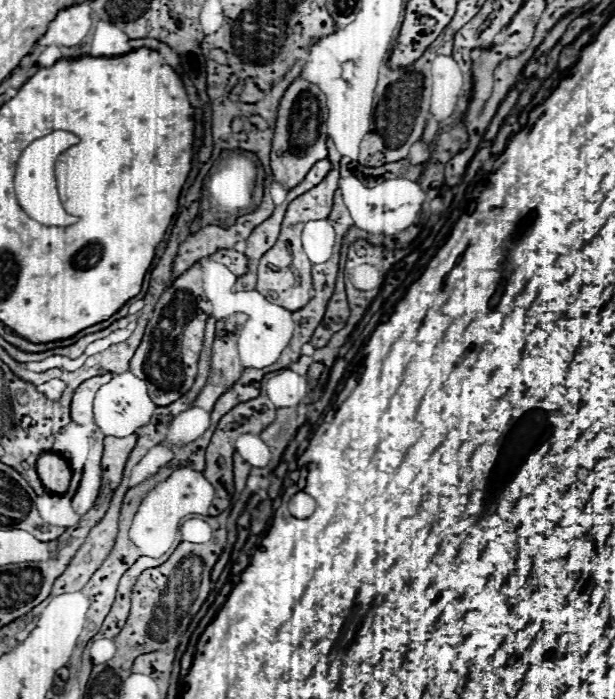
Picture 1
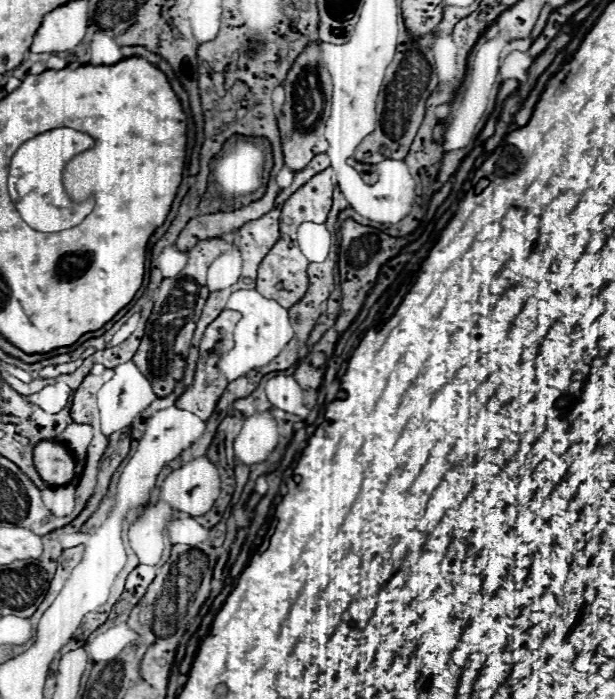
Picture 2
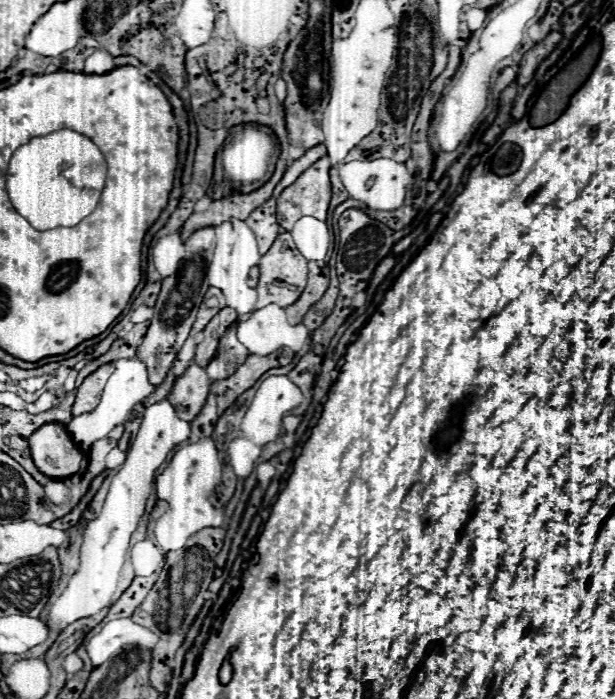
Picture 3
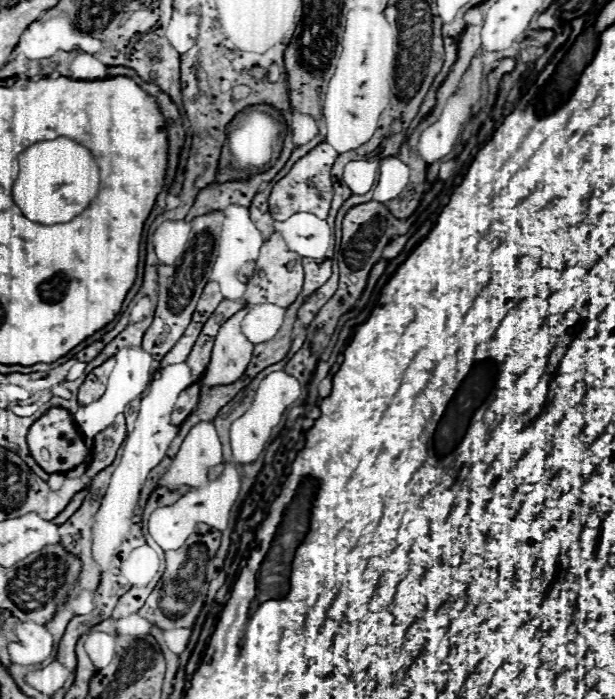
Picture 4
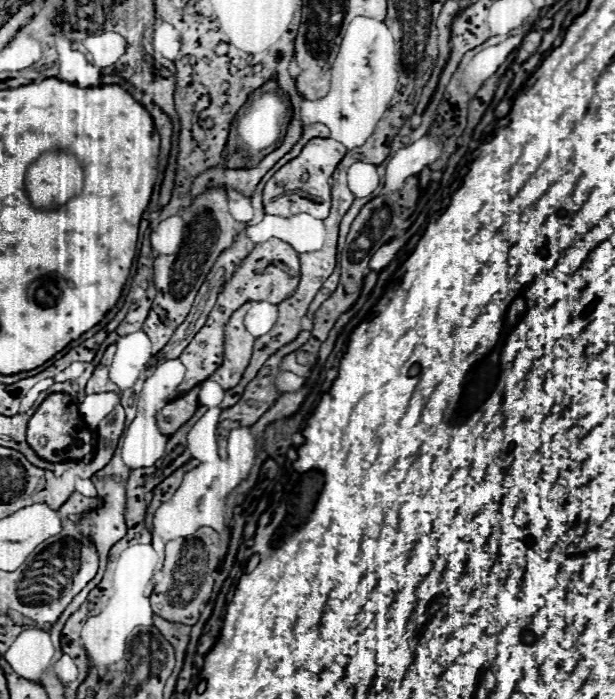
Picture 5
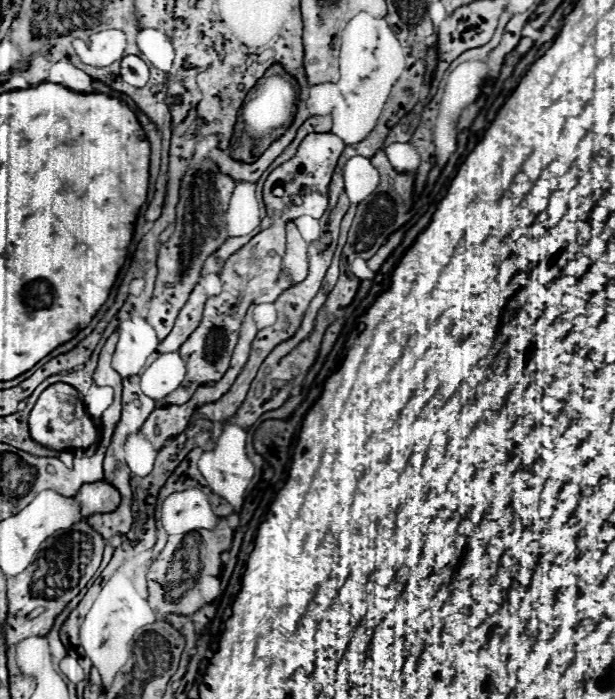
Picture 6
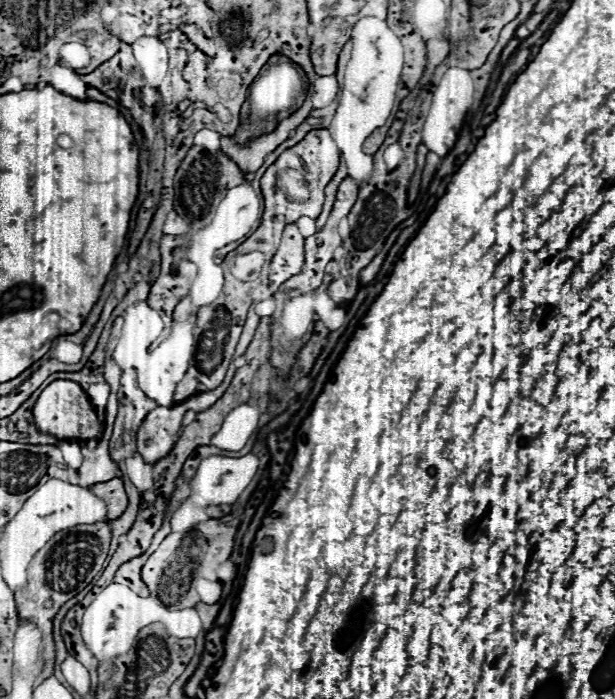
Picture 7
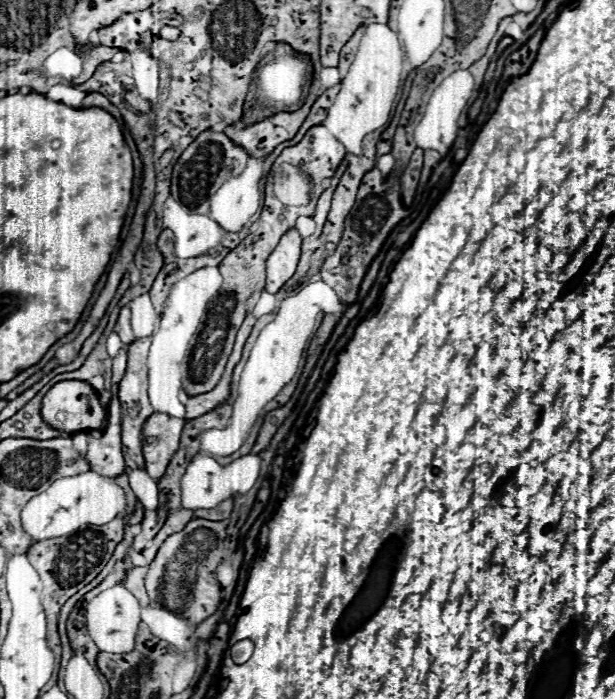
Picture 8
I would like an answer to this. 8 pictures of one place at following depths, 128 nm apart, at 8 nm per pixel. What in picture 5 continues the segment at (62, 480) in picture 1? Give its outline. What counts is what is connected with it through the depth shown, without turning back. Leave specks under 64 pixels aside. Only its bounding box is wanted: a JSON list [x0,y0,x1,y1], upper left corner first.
[28,392,92,462]

